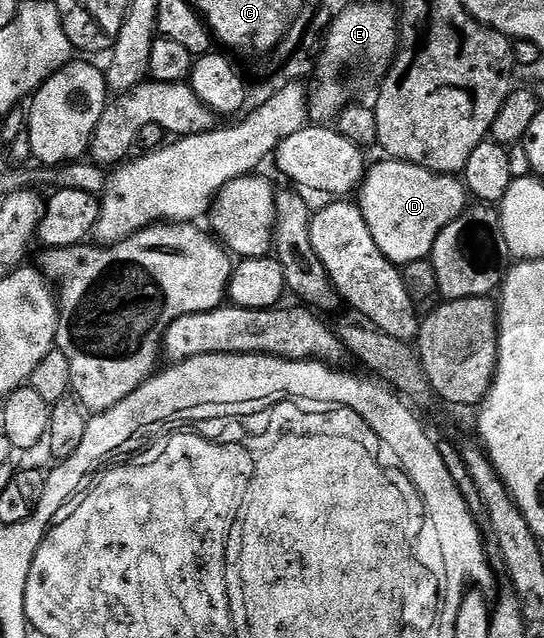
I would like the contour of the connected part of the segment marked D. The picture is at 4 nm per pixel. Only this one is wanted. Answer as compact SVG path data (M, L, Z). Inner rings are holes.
M385 157L382 160L382 163L377 163L374 167L372 164L366 170L355 202L361 209L367 229L371 229L371 237L375 237L375 245L379 245L379 253L383 253L387 261L403 268L411 261L429 259L432 256L439 233L443 233L443 229L447 229L451 221L455 221L464 213L470 206L471 196L458 176L440 175L431 169L423 169L419 165L411 165L398 159Z

